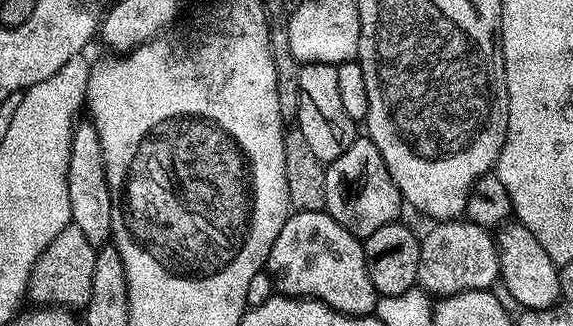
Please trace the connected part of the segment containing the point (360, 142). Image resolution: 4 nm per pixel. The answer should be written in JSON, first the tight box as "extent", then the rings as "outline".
{"extent":[325,136,405,239],"outline":[[[356,136],[349,151],[330,162],[326,171],[325,211],[355,237],[366,239],[380,227],[394,225],[400,220],[399,212],[405,209],[405,202],[399,194],[397,183],[393,183],[389,175],[389,167],[385,167],[385,159],[381,159],[381,151],[377,151],[370,137]]]}

